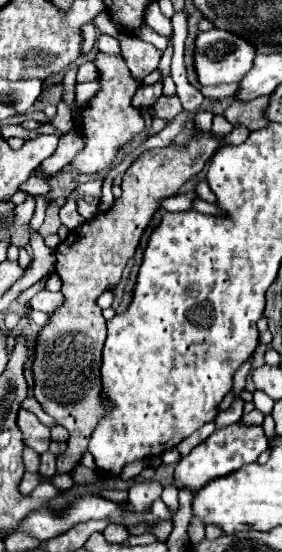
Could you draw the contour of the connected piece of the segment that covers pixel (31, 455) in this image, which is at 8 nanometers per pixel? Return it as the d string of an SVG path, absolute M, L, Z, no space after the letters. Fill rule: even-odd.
M24 446L24 466L26 466L26 472L38 472L40 468L40 456L28 446Z

